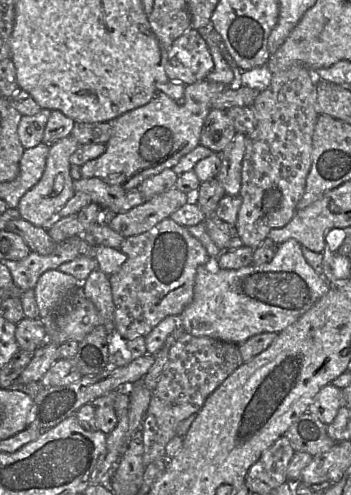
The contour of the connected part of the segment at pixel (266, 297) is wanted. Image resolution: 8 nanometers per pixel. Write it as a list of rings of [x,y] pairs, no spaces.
[[[298,241],[277,245],[274,258],[261,265],[235,270],[199,266],[193,299],[178,317],[182,331],[239,345],[257,334],[280,333],[307,312],[328,292],[329,284],[307,263]]]

